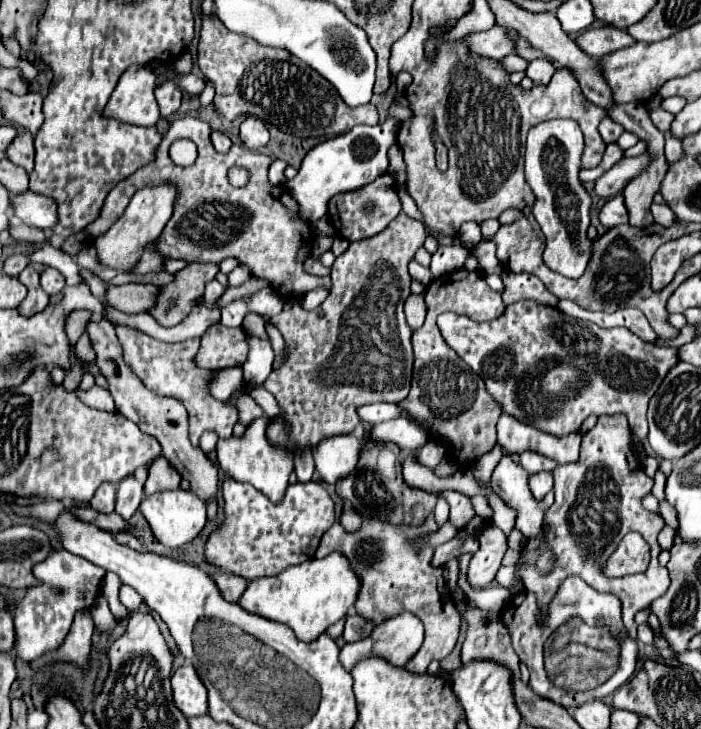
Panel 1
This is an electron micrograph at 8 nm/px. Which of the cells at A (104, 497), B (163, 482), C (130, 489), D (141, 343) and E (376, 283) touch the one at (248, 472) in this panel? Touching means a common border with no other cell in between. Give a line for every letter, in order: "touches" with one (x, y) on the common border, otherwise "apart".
A: apart
B: apart
C: apart
D: touches (225, 438)
E: touches (271, 444)

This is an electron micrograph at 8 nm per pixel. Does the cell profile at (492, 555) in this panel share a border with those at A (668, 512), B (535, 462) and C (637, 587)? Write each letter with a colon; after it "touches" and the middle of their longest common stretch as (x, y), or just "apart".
A: apart
B: apart
C: apart

